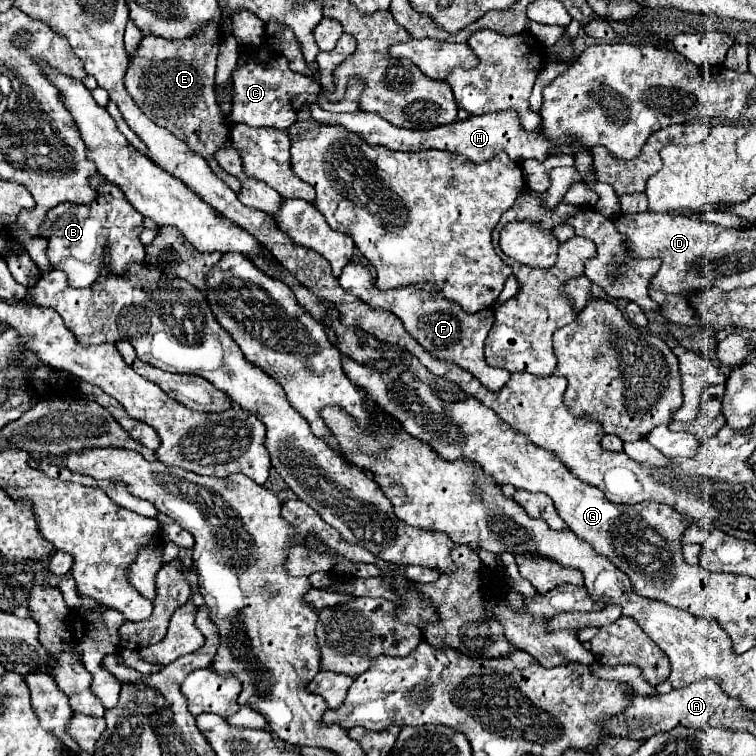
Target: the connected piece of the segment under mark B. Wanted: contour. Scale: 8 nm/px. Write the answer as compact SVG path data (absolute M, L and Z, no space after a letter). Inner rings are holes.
M108 180L100 182L100 198L96 198L96 202L92 202L88 206L56 206L56 208L48 210L48 214L44 218L44 234L42 234L42 238L48 240L46 256L54 268L60 268L68 274L70 286L88 288L100 276L102 268L106 266L104 264L106 258L110 258L110 272L114 272L114 274L122 274L126 270L126 266L132 262L144 262L144 244L140 242L140 234L144 230L142 220L144 220L144 216L140 212L132 210L132 206L122 198L122 190L116 184L112 184Z

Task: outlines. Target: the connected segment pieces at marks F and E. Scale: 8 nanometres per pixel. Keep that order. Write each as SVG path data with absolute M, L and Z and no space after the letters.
M360 262L348 264L338 280L344 290L362 298L372 308L396 314L402 320L408 334L416 338L420 346L426 348L430 354L434 354L438 360L454 362L460 368L472 372L488 390L500 390L508 382L510 378L508 370L492 368L484 360L484 340L494 322L494 312L490 308L480 310L480 314L468 314L462 310L462 306L456 306L456 302L448 302L448 298L440 298L440 294L432 292L432 286L428 286L428 282L420 282L420 286L402 286L400 290L380 292L376 290L376 280L368 272L368 268Z
M206 24L200 34L184 40L166 40L156 36L142 38L140 48L128 64L126 72L126 90L140 106L140 110L158 126L172 132L176 138L188 144L194 154L200 154L212 172L226 182L234 192L240 190L240 180L230 176L214 160L214 152L228 144L230 126L222 124L224 116L216 104L214 92L214 72L216 56L220 48L220 32L214 24Z

